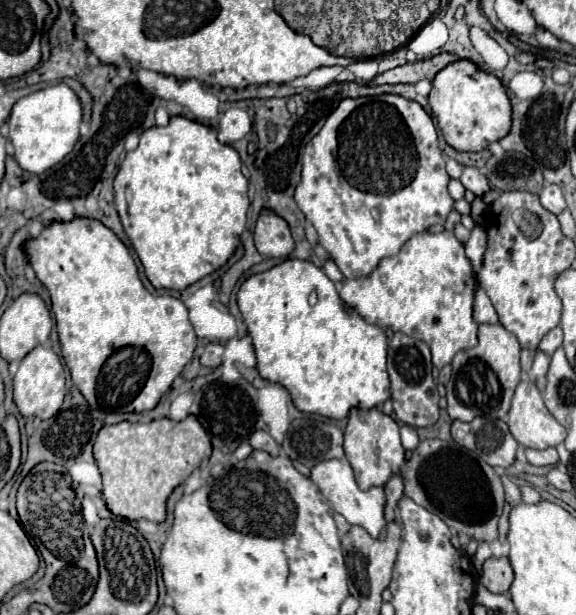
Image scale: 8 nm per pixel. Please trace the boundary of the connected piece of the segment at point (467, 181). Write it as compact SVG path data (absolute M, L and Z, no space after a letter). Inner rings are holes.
M464 167L462 171L462 177L460 177L462 185L466 189L470 189L476 197L484 197L484 193L490 191L490 185L488 185L488 179L484 177L484 173L476 167Z

